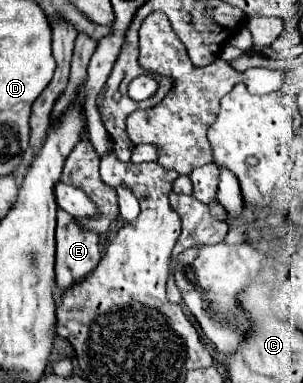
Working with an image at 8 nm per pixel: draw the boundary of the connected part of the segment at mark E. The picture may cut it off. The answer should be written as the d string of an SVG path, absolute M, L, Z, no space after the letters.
M59 209L55 239L55 283L59 291L65 291L97 267L101 259L99 235L81 227L69 213Z

